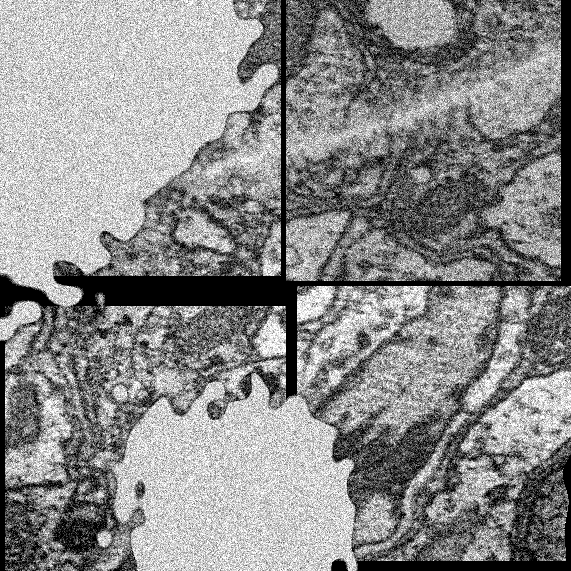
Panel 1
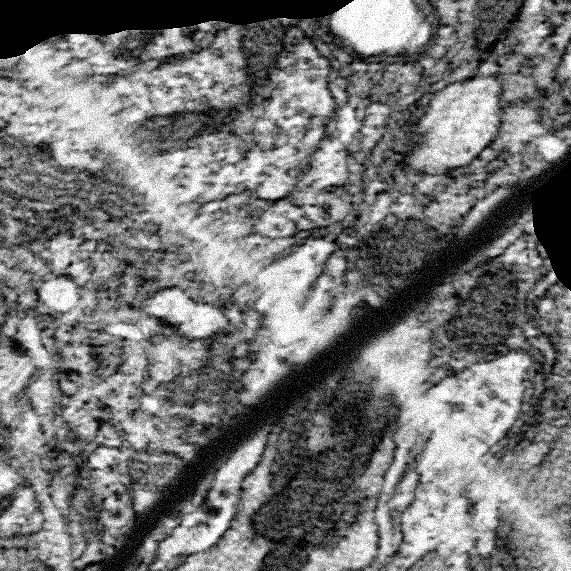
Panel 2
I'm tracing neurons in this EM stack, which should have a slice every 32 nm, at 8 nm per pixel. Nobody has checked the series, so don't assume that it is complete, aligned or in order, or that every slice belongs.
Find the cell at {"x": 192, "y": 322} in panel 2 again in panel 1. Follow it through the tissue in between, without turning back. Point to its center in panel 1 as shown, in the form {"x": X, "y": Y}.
{"x": 195, "y": 228}

